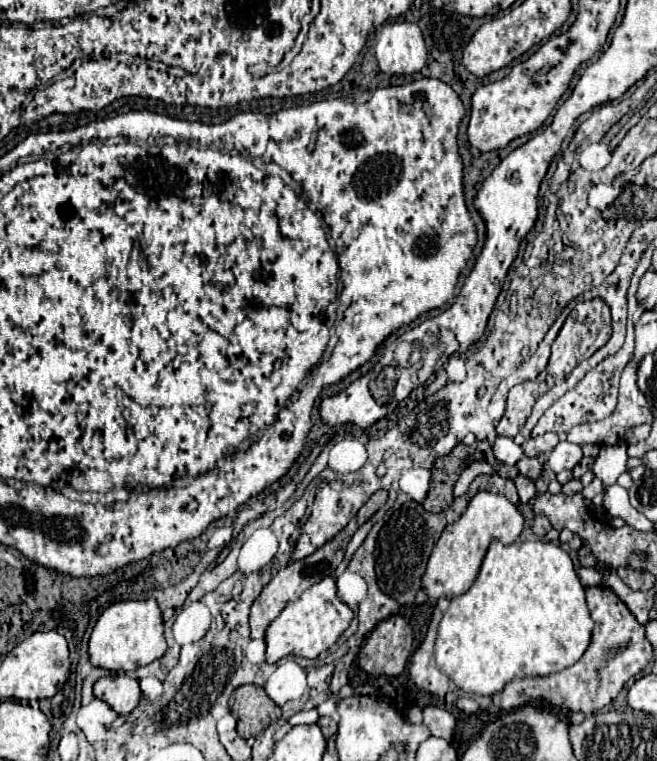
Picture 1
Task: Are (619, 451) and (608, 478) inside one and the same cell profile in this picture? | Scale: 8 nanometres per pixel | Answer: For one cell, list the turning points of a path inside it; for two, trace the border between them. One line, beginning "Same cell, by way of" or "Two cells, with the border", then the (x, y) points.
Same cell, by way of (612, 465)

